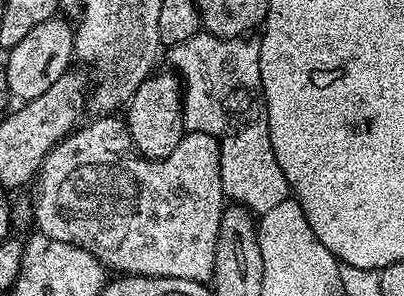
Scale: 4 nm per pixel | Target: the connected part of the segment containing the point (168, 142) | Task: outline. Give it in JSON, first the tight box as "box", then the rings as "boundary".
{"box":[124,72,187,160],"boundary":[[[155,72],[143,80],[124,110],[124,121],[134,147],[144,158],[157,160],[172,156],[176,144],[180,144],[183,134],[187,133],[186,121],[182,115],[184,87],[177,73],[169,73]]]}

